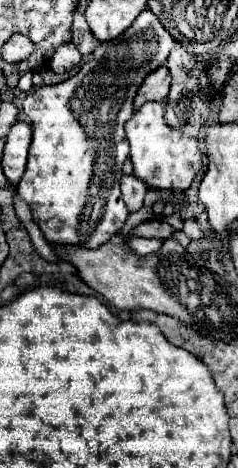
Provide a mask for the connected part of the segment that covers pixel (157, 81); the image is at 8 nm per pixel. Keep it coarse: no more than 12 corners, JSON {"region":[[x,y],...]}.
{"region":[[168,67],[152,71],[136,93],[134,109],[164,101],[170,91]]}

